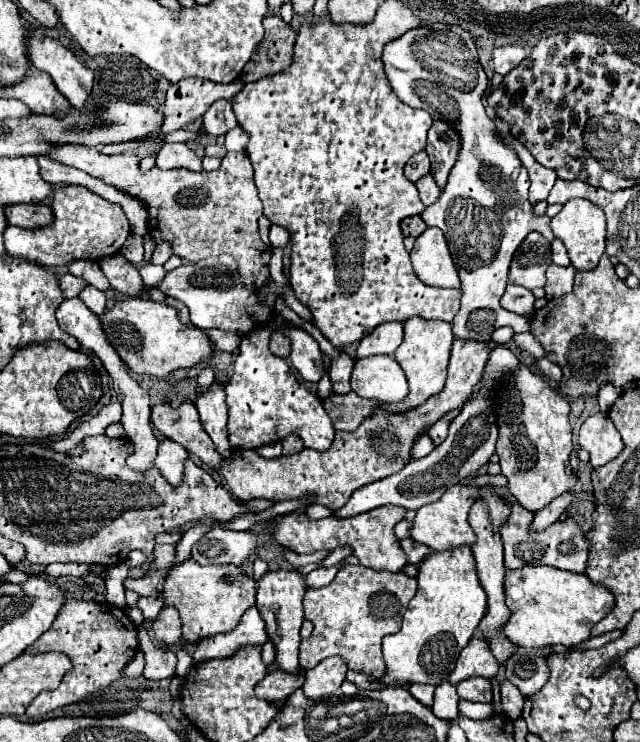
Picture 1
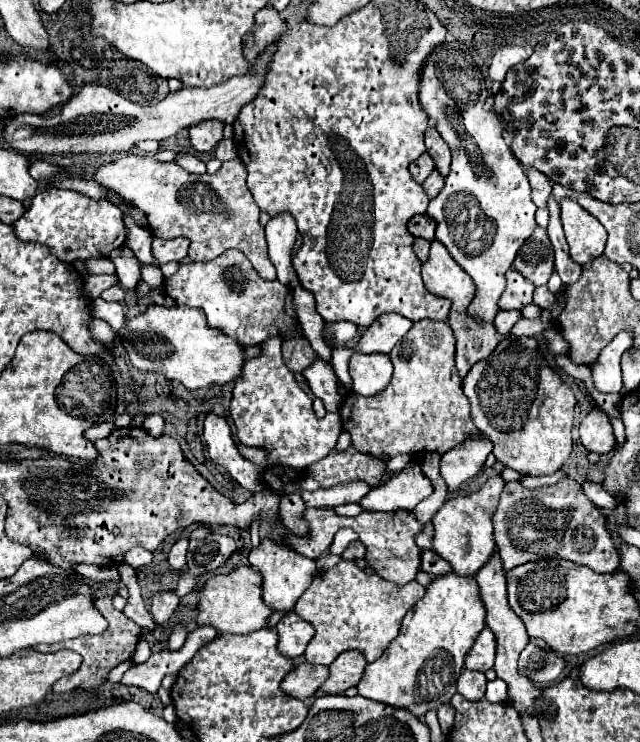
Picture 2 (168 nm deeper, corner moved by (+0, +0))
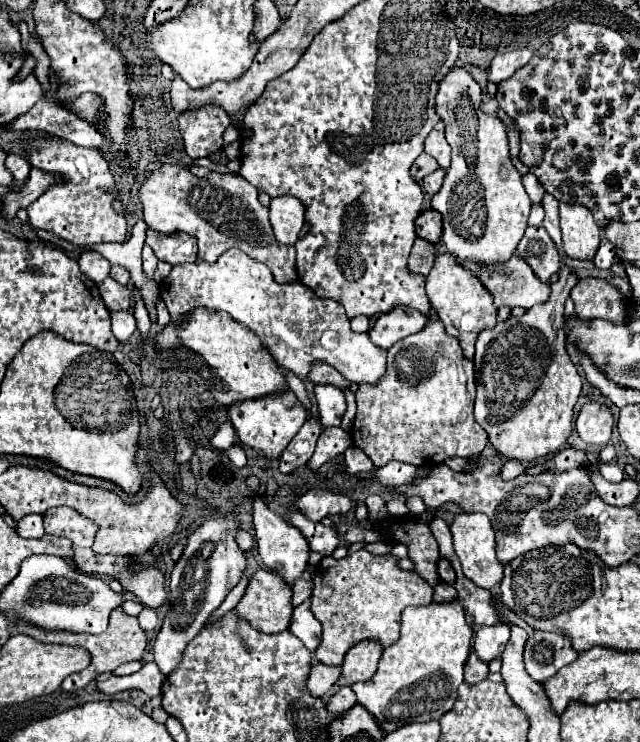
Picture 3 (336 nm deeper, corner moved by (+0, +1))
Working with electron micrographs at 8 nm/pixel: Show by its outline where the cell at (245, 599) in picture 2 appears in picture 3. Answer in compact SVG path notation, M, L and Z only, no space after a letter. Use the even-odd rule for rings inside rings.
M258 570L250 578L246 594L242 596L240 604L236 606L236 612L242 618L246 618L252 628L256 628L264 634L286 632L288 626L290 626L292 610L294 610L294 606L292 606L292 588L290 588L290 584L286 584L276 572L270 572L270 570Z

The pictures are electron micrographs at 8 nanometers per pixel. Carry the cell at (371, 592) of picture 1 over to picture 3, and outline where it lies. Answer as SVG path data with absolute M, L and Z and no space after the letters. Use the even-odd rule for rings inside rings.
M366 548L350 552L346 558L336 560L332 556L326 556L320 560L314 572L314 590L312 590L312 614L322 624L322 642L316 650L316 658L322 664L328 666L342 666L342 660L346 652L358 644L360 640L378 640L384 648L392 646L400 636L400 612L406 606L428 606L432 602L432 586L426 584L426 580L420 580L416 572L402 570L398 566L398 558L392 554L386 556L374 556L366 552Z

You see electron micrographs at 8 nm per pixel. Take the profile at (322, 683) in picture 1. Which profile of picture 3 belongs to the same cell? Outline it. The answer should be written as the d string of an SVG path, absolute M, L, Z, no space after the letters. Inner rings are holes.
M364 640L364 642L358 642L356 646L352 646L344 658L342 674L336 684L352 686L354 682L370 680L376 674L382 652L384 652L384 648L372 640Z

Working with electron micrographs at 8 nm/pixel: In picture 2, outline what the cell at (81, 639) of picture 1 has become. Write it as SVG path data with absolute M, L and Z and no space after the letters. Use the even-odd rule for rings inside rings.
M98 597L98 599L94 601L94 607L96 607L96 609L104 615L104 619L108 621L108 629L106 629L104 633L100 633L100 635L76 637L76 639L70 639L70 641L62 641L62 643L58 643L58 645L38 645L38 647L34 647L34 649L72 649L72 651L80 653L82 659L84 659L82 665L80 665L80 669L78 669L78 673L66 675L66 677L62 677L60 681L54 683L52 691L54 691L56 695L68 693L68 691L72 691L72 689L96 689L98 685L102 685L104 681L108 681L108 673L110 673L116 665L120 665L122 661L130 659L130 657L134 655L134 651L136 651L136 645L138 645L138 641L140 641L142 629L140 629L134 621L126 619L126 615L124 615L122 611L116 611L116 609L112 607L110 597Z

